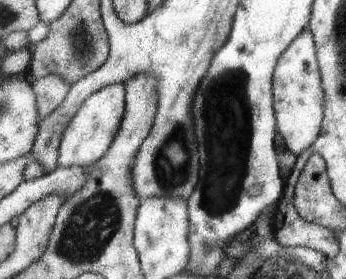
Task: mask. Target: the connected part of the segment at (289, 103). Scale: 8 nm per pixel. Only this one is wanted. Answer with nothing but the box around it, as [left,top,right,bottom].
[275,29,327,156]

